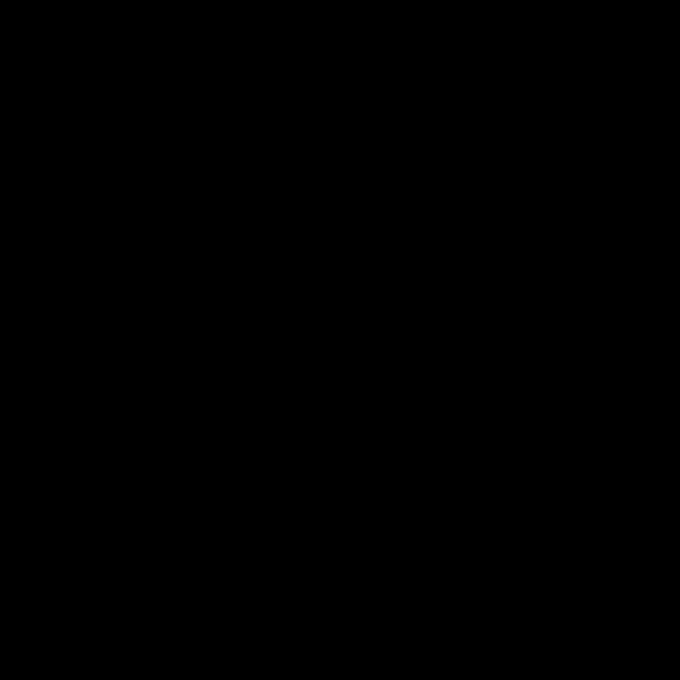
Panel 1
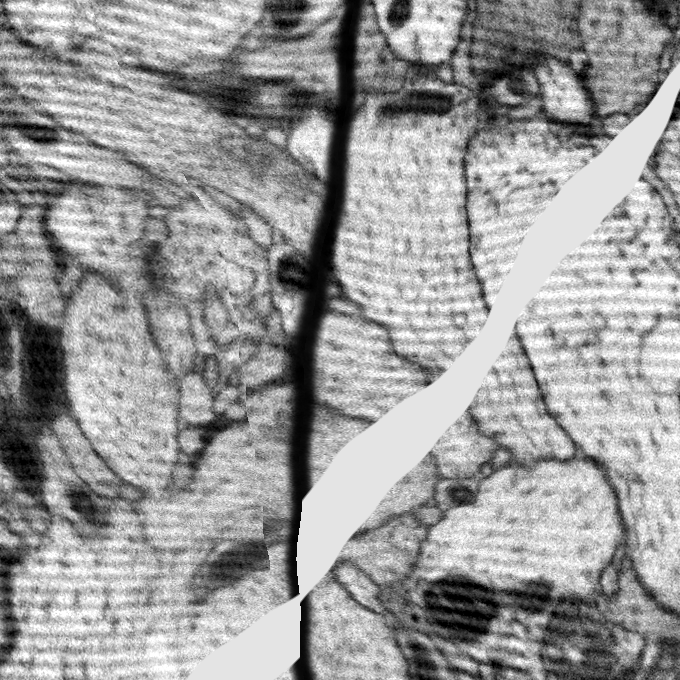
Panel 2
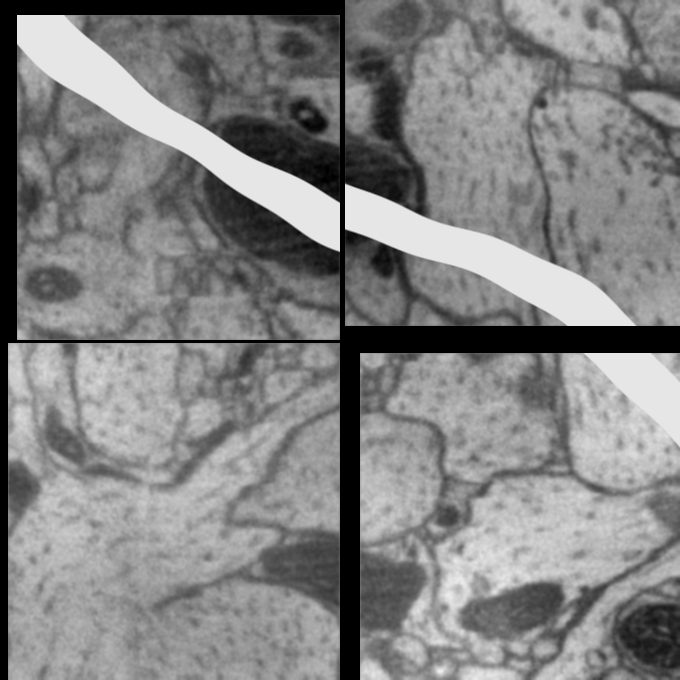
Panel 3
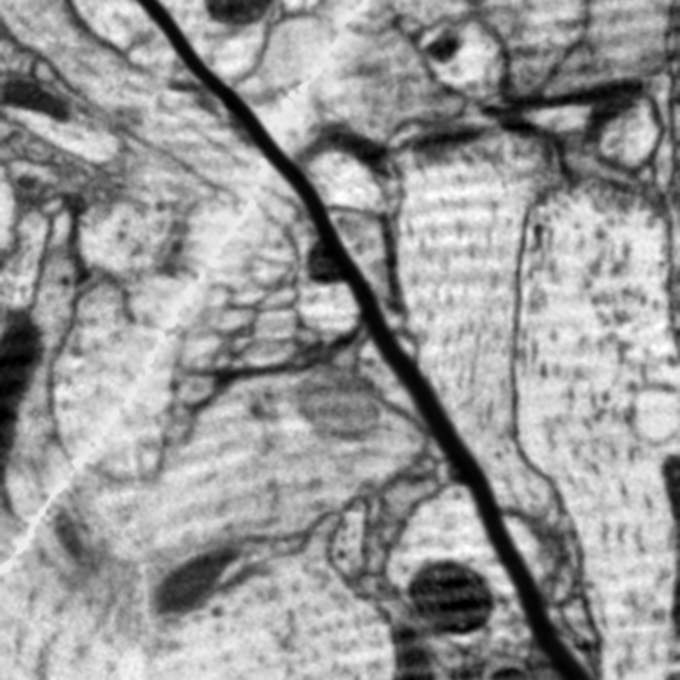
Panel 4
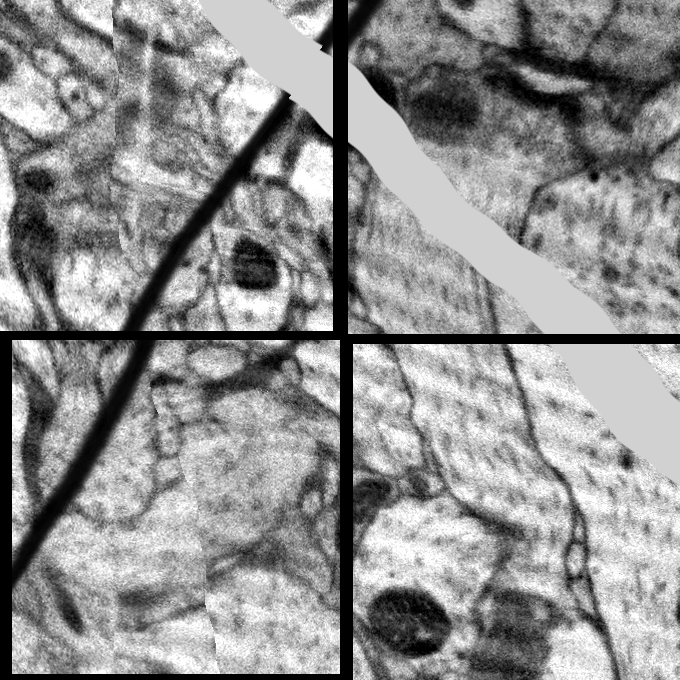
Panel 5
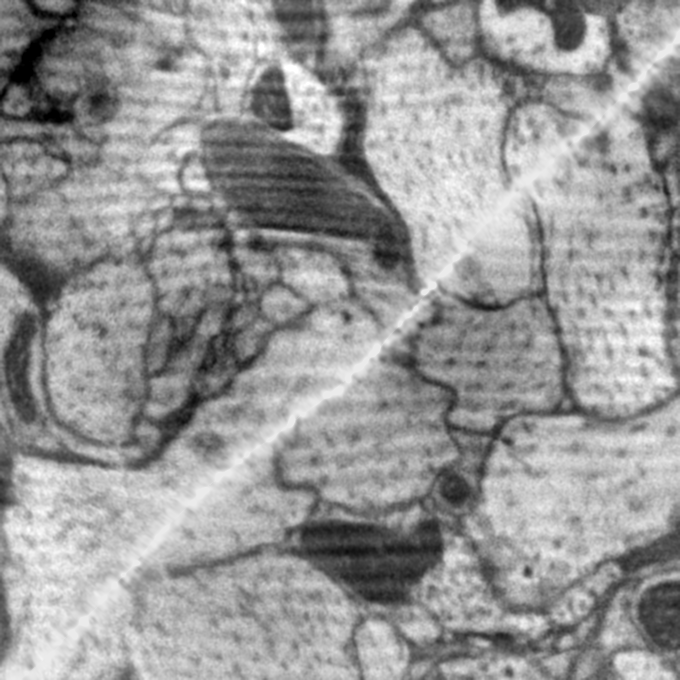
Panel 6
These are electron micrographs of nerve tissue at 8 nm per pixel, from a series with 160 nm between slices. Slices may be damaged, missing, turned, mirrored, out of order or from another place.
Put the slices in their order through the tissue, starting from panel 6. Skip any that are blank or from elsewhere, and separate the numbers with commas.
6, 3, 2, 4, 5

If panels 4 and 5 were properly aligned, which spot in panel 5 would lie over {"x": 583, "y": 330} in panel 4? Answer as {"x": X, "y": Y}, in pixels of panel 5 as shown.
{"x": 607, "y": 292}

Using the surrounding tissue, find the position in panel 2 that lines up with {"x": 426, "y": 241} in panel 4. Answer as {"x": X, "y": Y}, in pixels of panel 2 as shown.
{"x": 363, "y": 239}

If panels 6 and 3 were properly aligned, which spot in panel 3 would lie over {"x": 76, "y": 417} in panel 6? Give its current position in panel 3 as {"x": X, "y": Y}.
{"x": 112, "y": 434}

